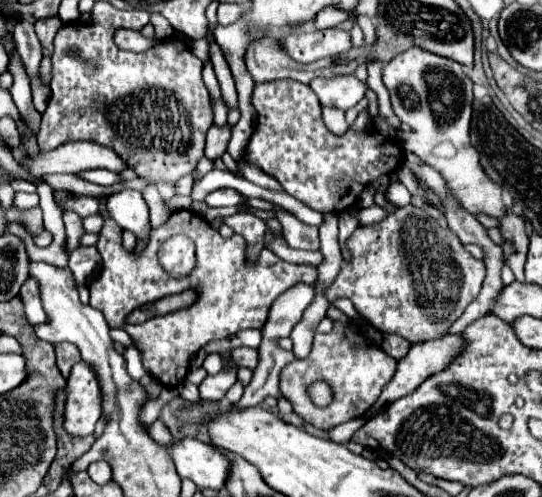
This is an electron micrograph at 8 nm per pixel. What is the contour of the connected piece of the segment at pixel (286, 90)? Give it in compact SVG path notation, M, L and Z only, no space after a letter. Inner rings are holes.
M291 79L255 85L253 107L257 111L257 129L251 135L247 157L275 177L289 195L319 213L349 209L361 189L387 171L383 161L387 141L379 133L367 133L365 125L371 123L367 111L359 113L355 125L343 137L333 135L323 123L317 95L309 85Z

